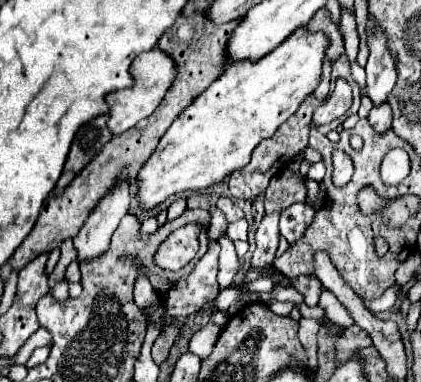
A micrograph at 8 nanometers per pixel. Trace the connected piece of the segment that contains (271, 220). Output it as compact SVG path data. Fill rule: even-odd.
M278 212L264 214L262 224L256 230L256 250L252 256L252 268L264 268L274 260L274 252L278 248Z

